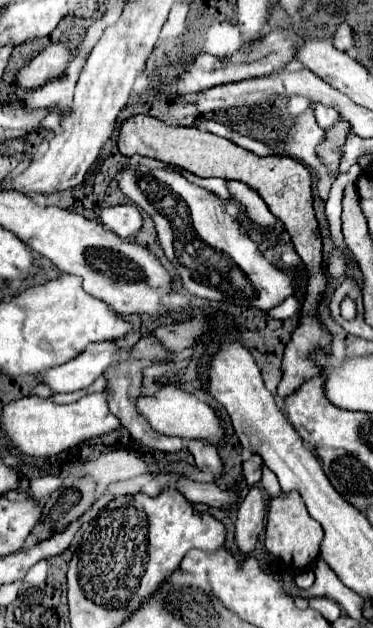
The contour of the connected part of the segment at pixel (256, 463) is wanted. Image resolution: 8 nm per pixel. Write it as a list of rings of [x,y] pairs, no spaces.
[[[251,456],[243,462],[243,476],[245,476],[249,486],[253,486],[261,480],[261,462],[263,460],[259,456]]]

